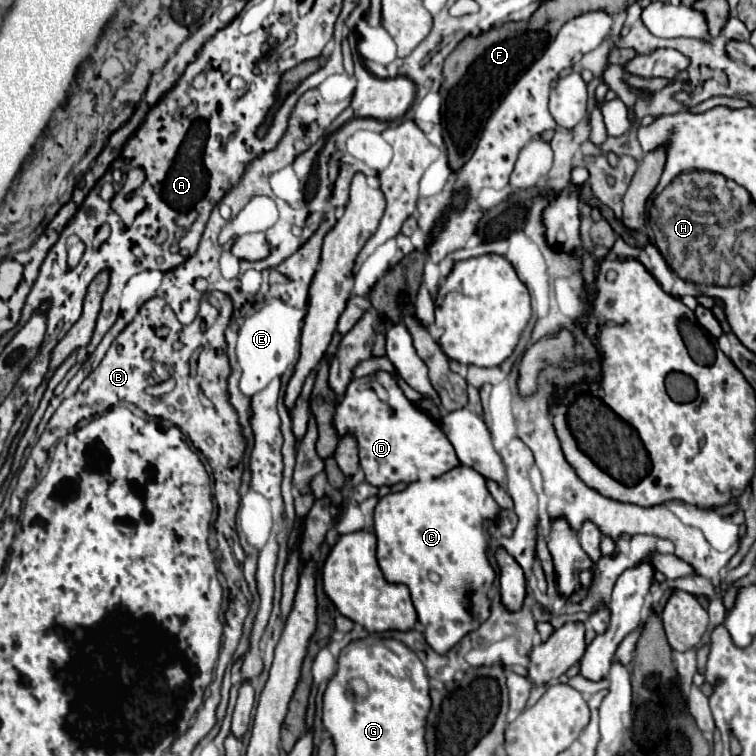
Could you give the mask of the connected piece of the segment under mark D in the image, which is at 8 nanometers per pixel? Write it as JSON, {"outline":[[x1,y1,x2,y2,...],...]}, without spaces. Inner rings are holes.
{"outline":[[380,371,378,385,386,389,386,401,380,401,372,387,360,385,358,379,352,381,334,415,334,425,338,433,344,433,344,429,352,429,352,433,356,433,360,449,360,467,368,483,376,487,390,487,398,481,428,481,460,465,450,441,444,437,438,423,426,417,424,411,420,411,412,401,404,397,392,375]]}

